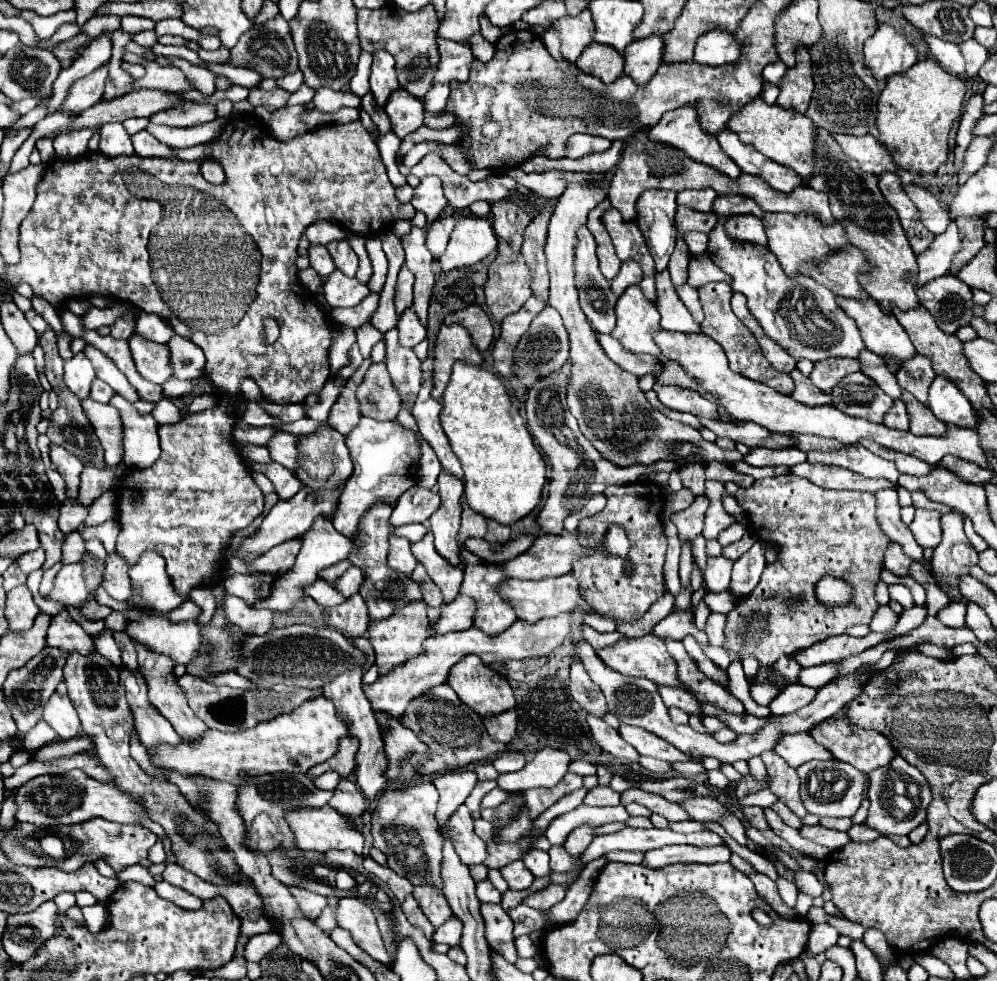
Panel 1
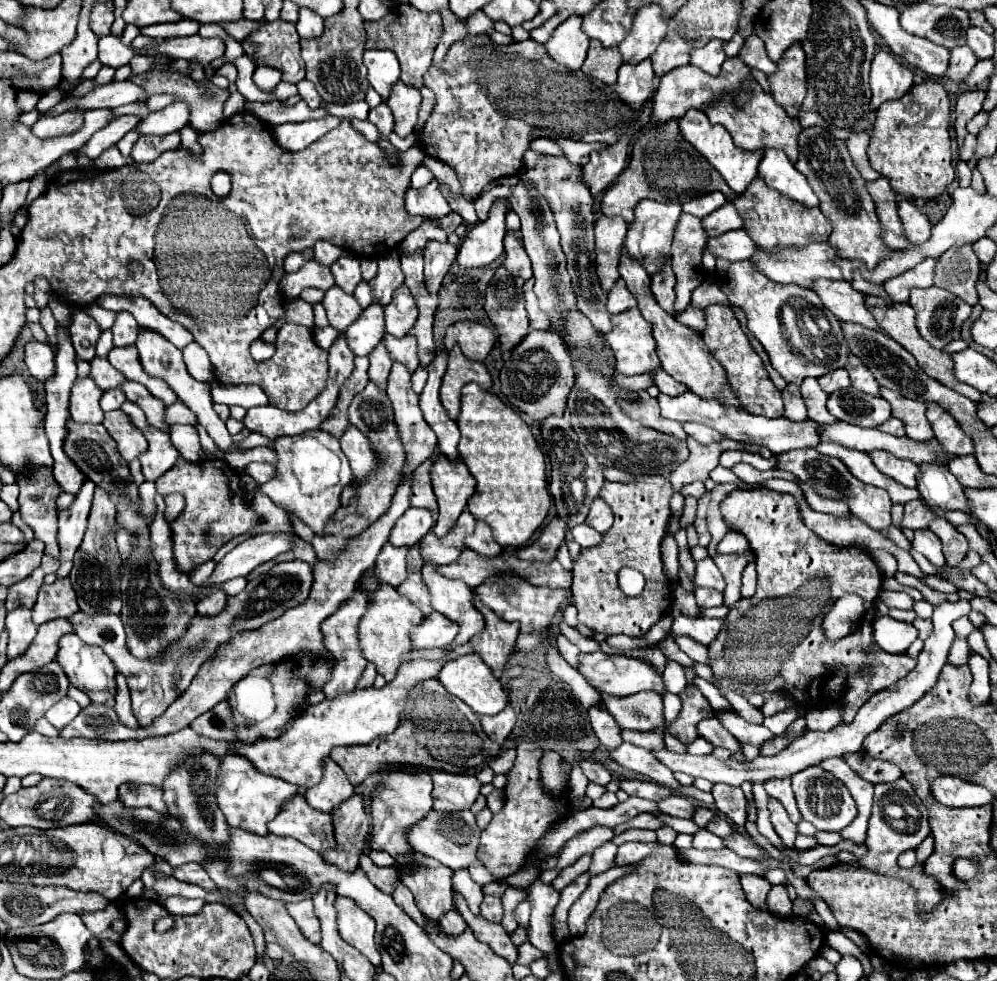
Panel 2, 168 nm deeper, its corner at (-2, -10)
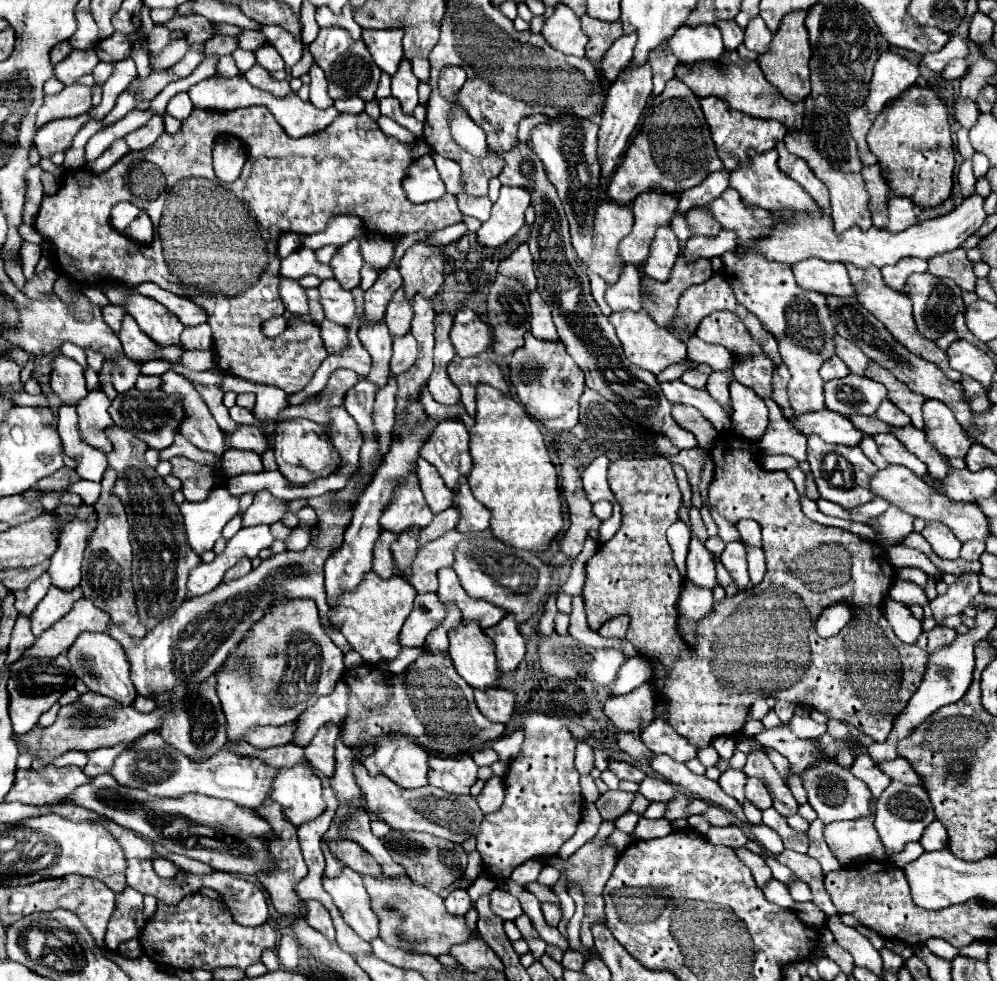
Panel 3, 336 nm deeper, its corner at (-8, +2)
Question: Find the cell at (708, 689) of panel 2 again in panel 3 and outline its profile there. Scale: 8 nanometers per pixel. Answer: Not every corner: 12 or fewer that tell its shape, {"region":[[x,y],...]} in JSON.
{"region":[[751,714],[743,724],[743,734],[753,738],[763,732],[763,724]]}

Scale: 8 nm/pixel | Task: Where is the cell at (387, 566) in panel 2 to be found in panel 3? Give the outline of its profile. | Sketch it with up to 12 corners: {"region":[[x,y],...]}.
{"region":[[383,530],[375,542],[373,570],[391,578],[397,534]]}

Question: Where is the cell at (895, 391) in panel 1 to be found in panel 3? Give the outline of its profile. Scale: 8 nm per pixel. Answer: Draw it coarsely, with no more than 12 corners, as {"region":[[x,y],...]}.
{"region":[[835,336],[835,354],[857,376],[865,376],[869,358]]}

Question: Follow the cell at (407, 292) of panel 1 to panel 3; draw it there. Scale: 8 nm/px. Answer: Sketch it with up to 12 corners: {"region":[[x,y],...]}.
{"region":[[399,288],[387,306],[391,336],[409,332],[413,304]]}

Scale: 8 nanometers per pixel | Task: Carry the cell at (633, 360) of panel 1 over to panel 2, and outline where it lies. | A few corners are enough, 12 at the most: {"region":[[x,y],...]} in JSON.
{"region":[[665,370],[653,374],[655,386],[669,396],[679,396],[689,388],[673,380]]}

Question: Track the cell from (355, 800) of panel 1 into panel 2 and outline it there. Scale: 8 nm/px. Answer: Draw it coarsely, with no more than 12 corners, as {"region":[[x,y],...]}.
{"region":[[331,758],[321,782],[305,798],[313,808],[331,812],[353,794],[345,772]]}

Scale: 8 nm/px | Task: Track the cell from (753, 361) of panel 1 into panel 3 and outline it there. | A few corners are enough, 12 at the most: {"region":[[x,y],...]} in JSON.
{"region":[[713,312],[697,336],[729,348],[735,380],[771,398],[773,360],[735,312]]}

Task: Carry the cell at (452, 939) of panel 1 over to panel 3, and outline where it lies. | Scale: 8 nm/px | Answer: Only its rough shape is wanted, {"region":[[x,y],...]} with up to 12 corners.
{"region":[[457,888],[445,898],[445,908],[455,916],[465,916],[471,898]]}

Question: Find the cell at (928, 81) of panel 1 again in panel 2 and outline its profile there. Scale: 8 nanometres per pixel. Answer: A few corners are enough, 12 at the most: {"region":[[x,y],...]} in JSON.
{"region":[[947,90],[879,106],[867,156],[895,194],[953,182]]}

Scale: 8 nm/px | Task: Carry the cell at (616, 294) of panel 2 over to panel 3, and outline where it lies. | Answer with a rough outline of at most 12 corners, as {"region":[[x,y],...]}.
{"region":[[633,264],[605,292],[617,310],[641,310],[641,280]]}

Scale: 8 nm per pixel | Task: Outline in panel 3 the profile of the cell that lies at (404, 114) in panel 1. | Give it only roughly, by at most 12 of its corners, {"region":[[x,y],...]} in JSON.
{"region":[[403,58],[391,78],[391,96],[407,114],[419,104],[419,78]]}

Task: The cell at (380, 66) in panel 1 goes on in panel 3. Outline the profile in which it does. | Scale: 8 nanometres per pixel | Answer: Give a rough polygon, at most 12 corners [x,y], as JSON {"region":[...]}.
{"region":[[363,30],[375,64],[393,76],[403,30]]}

